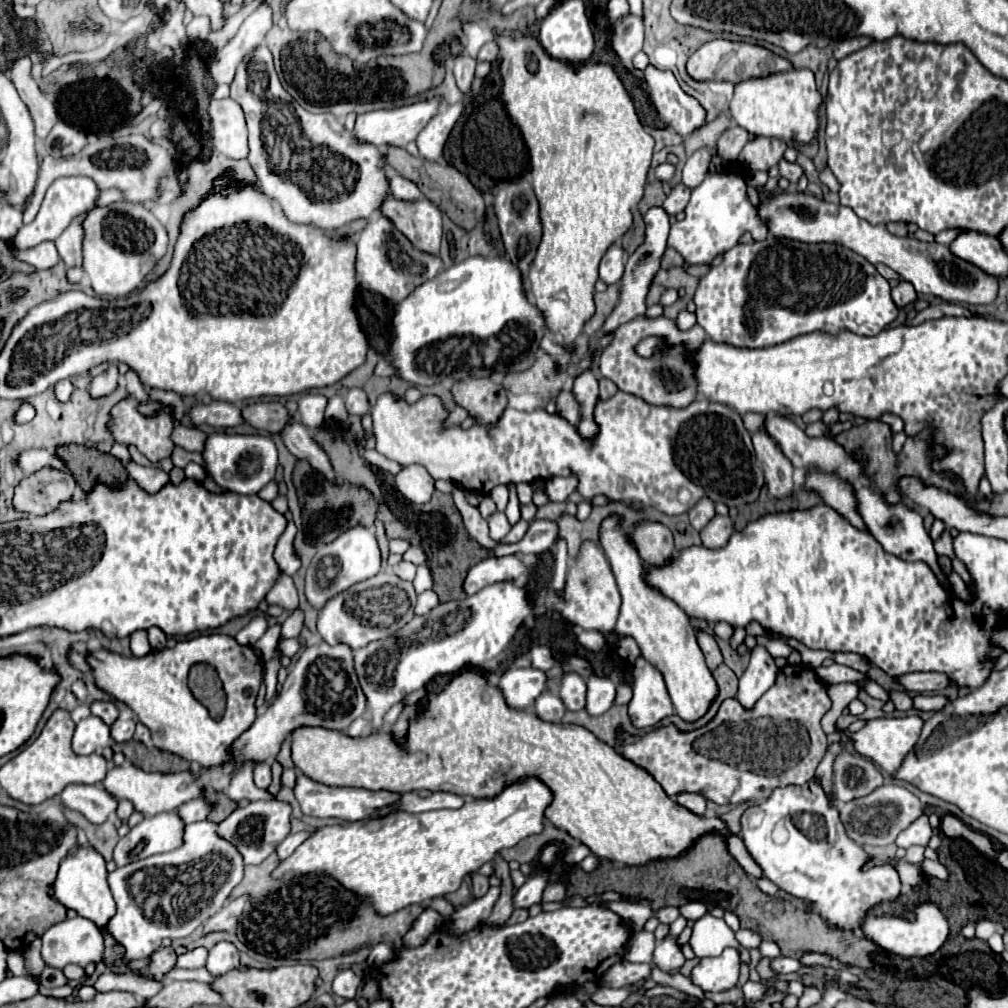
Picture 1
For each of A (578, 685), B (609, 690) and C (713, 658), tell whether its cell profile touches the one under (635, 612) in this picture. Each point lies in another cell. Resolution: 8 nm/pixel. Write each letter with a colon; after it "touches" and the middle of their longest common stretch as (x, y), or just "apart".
A: apart
B: apart
C: touches (702, 652)

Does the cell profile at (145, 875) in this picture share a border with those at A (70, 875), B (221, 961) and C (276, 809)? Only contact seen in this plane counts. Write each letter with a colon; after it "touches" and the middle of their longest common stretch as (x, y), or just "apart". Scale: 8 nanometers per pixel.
A: touches (113, 899)
B: apart
C: touches (230, 843)

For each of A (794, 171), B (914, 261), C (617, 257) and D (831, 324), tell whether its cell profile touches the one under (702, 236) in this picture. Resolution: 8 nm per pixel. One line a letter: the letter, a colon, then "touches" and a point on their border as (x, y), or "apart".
A: apart
B: touches (761, 217)
C: apart
D: touches (729, 249)

